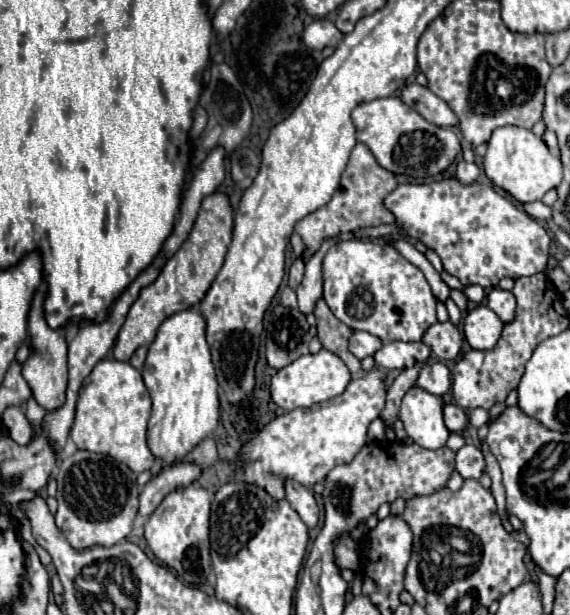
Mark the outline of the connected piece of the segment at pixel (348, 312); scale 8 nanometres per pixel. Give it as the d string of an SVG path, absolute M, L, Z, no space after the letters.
M346 240L338 246L332 246L322 262L324 270L324 300L334 312L334 316L350 326L352 330L364 330L382 342L404 340L416 342L422 340L426 330L436 324L436 296L432 294L420 268L410 264L392 244L372 242L372 240Z

